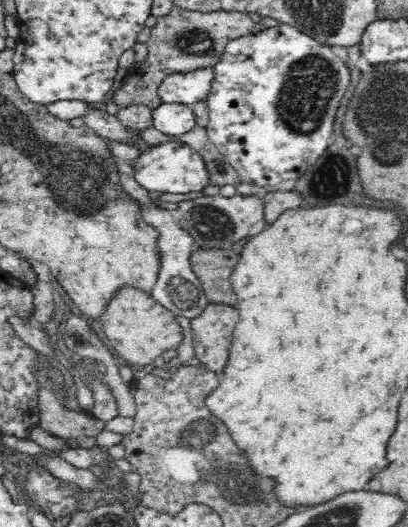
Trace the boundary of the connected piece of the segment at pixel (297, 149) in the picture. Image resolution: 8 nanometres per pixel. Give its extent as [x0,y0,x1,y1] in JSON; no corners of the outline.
[205,23,351,186]

